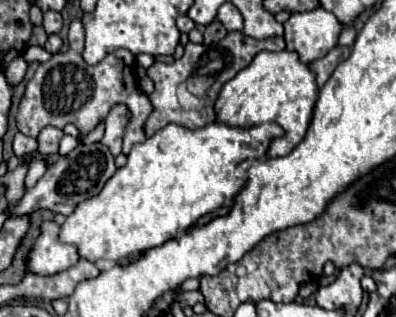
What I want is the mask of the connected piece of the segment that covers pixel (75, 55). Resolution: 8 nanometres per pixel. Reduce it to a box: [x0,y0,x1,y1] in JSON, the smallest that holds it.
[17,19,153,155]

